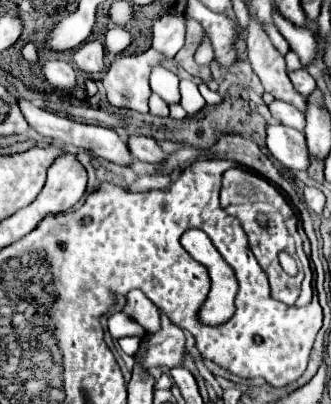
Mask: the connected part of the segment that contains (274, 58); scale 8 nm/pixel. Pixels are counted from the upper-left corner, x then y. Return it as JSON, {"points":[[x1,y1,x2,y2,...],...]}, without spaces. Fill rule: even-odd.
{"points":[[252,19,248,27,248,59,254,73,260,77,266,93,272,93,276,99,292,103,300,111,306,111,306,97,302,97,290,83,284,57,270,43,264,29]]}

